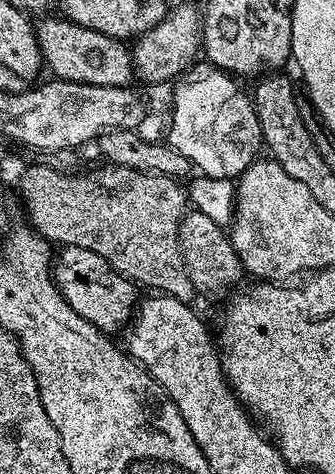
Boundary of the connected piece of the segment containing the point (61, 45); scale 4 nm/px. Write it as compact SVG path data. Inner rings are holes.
M66 17L43 18L37 24L38 47L42 51L42 62L55 80L64 83L104 85L105 87L130 87L134 78L134 57L125 42L111 35L88 29Z

